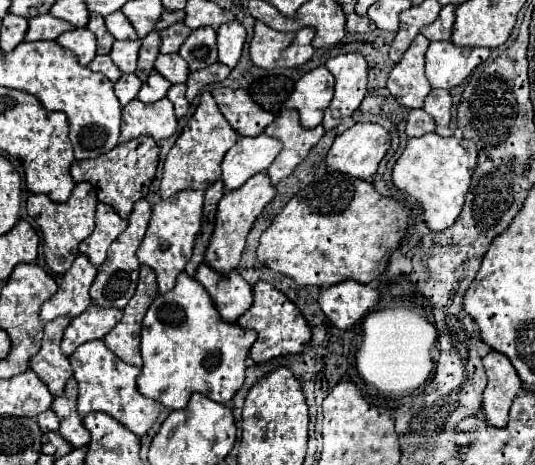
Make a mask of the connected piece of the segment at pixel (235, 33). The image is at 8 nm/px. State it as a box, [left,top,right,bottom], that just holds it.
[217,19,245,69]

